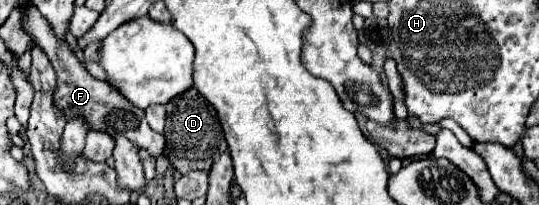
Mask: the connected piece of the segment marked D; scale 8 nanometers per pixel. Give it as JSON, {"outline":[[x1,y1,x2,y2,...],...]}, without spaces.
{"outline":[[189,87,167,103,167,123,163,135,167,141,167,157,181,175,191,169,209,169,215,159,219,159,219,155,227,151,217,113,213,111,213,105,195,87]]}

